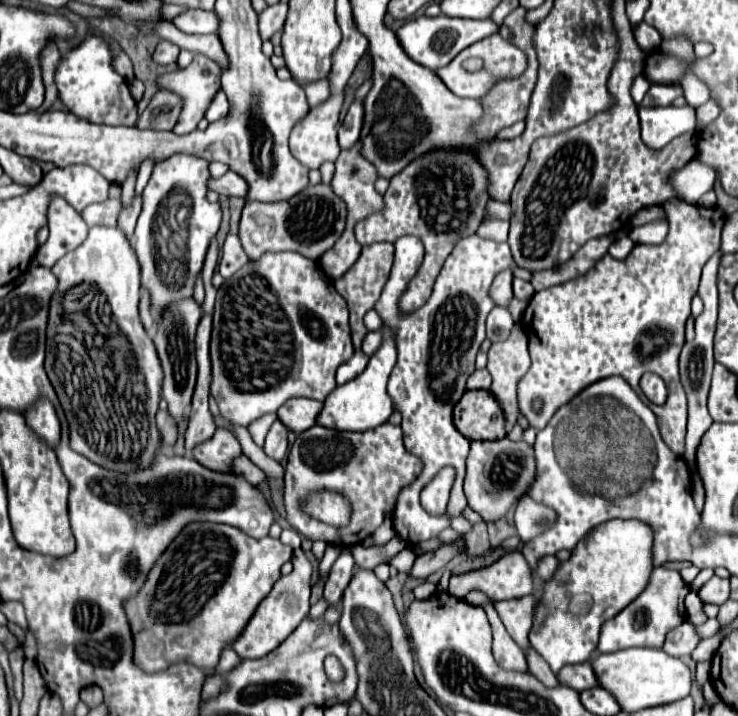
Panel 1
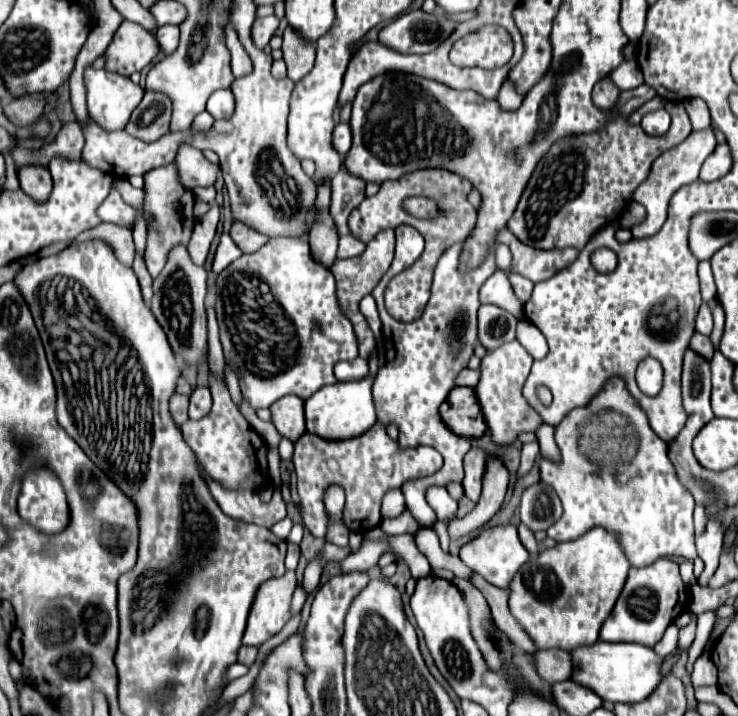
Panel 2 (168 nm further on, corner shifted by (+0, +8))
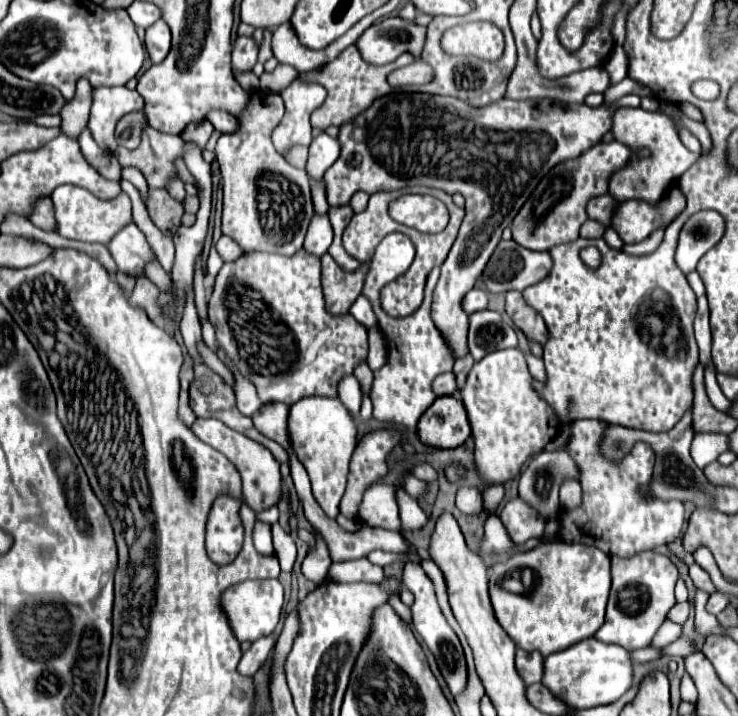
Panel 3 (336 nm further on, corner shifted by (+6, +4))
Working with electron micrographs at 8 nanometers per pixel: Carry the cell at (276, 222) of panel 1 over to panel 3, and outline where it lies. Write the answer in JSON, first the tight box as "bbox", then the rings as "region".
{"bbox":[216,235,242,263],"region":[[[222,235],[222,237],[218,239],[218,243],[216,243],[216,251],[220,253],[220,257],[222,257],[224,263],[236,261],[236,259],[242,255],[240,247],[236,245],[236,241],[232,241],[230,237],[224,237],[224,235]]]}

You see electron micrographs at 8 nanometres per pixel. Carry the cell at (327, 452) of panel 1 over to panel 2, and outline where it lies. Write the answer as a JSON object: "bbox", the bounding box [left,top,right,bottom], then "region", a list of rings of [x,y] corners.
{"bbox":[292,421,442,537],"region":[[[376,421],[376,425],[360,437],[340,441],[322,439],[314,433],[304,433],[294,443],[292,461],[298,477],[296,487],[300,495],[300,515],[304,527],[314,537],[326,537],[328,531],[324,493],[330,485],[340,485],[346,491],[346,505],[342,511],[342,523],[346,525],[346,529],[364,535],[380,525],[380,503],[390,489],[400,489],[402,483],[436,473],[442,467],[442,455],[436,449],[402,449],[400,443],[386,433],[386,425],[382,425],[380,421]]]}

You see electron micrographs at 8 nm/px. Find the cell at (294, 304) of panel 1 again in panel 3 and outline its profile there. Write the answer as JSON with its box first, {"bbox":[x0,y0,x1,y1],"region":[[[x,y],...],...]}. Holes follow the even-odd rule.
{"bbox":[208,249,368,405],"region":[[[300,249],[292,257],[276,253],[252,253],[234,263],[224,263],[216,275],[214,293],[208,301],[208,319],[216,329],[218,345],[228,353],[238,371],[256,385],[262,403],[280,401],[292,405],[312,395],[336,397],[336,379],[340,383],[340,377],[352,373],[360,361],[366,361],[368,353],[366,327],[356,319],[354,323],[344,323],[342,317],[326,311],[320,285],[320,257],[308,253],[306,249]],[[320,333],[326,335],[326,341],[318,349],[316,357],[308,363],[306,353]]]}

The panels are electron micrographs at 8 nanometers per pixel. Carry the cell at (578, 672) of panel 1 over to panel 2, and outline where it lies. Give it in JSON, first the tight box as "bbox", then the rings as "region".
{"bbox":[534,649,574,685],"region":[[[546,649],[546,651],[538,651],[534,657],[540,677],[544,677],[544,681],[548,681],[550,685],[572,679],[574,667],[572,667],[572,655],[568,651]]]}

